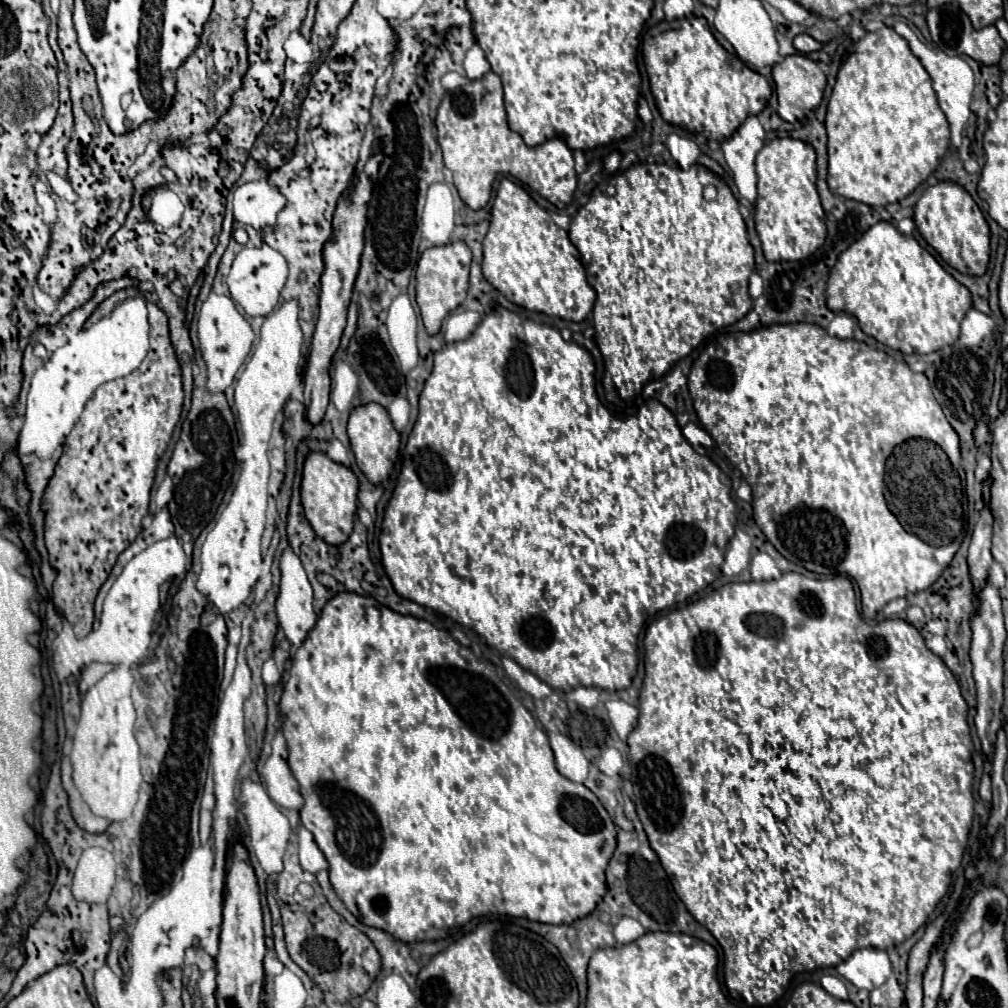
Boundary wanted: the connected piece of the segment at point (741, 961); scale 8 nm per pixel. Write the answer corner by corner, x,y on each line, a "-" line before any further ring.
782,573
780,579
772,579
772,581
748,581
748,583
726,583
720,589
714,589
712,593
708,593
706,597
698,599
696,603
690,603
682,609
674,609
668,611
660,617
656,617
648,627
646,627
646,635
644,635
644,683
640,689
640,699
638,699
638,723
634,727
634,731
628,735
628,753
630,753
630,769
632,769
632,785
634,785
634,805
636,805
636,813
644,825
644,831
648,835
650,847
656,851
656,855
660,857
660,863
666,871
666,875
672,881
672,887
676,891
676,895
682,899
682,903
686,905
686,909
694,915
694,919
704,925
720,943
722,951
724,951
724,983
730,991
730,995
736,1001
744,1001
750,1007
766,1007
772,1005
776,999
782,997
784,989
788,987
788,981
792,979
794,973
800,971
814,971
814,969
822,969
822,967
836,967
838,963
842,963
854,949
860,947
876,947
876,949
888,949
892,945
902,943
904,939
908,939
918,927
922,927
928,919
928,915
934,911
934,907
938,905
938,901
946,895
948,885
952,881
952,873
960,867
962,855
964,855
964,847
968,841
968,831
972,827
972,817
974,817
974,797
972,797
972,741
970,741
970,729
966,723
966,713
968,713
968,705
962,699
960,687
956,677
952,675
952,671
944,665
944,661
934,655
922,635
918,633
918,629
914,625
910,625
904,619
884,619
876,625
868,625
856,609
856,595
854,595
854,587
850,583
848,577
836,575
836,577
828,577
828,579
812,579
806,577
802,573

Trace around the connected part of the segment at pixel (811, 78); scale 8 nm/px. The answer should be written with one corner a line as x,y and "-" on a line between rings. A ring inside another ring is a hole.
802,53
788,55
780,63
776,63
772,67
772,79
774,79
774,85
776,85
778,115
784,121
794,123
796,119
802,119
808,111
816,109
820,105
820,101
822,101
824,87
826,87
826,75
822,73
822,69
810,57
806,57

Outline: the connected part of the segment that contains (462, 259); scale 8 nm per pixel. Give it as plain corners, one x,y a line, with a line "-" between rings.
454,241
440,247
428,247
416,267
416,301
420,307
422,321
430,335
440,331
440,325
448,313
452,313
464,299
468,289
468,271
470,271
472,251
466,243

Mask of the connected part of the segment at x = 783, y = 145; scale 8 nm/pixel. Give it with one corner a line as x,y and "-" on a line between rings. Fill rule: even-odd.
784,137
768,141
756,157
758,197
756,231
768,261
800,261
810,257
826,239
824,209
816,191
816,153
810,143

